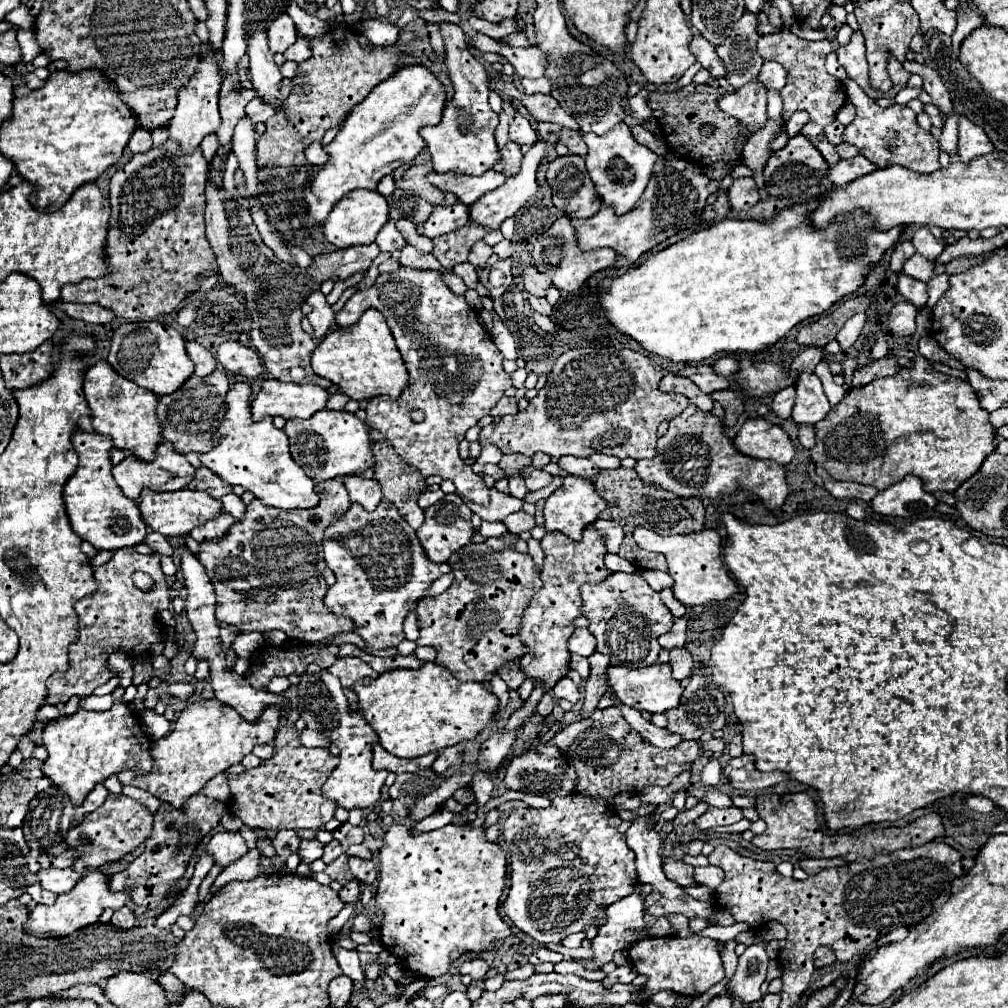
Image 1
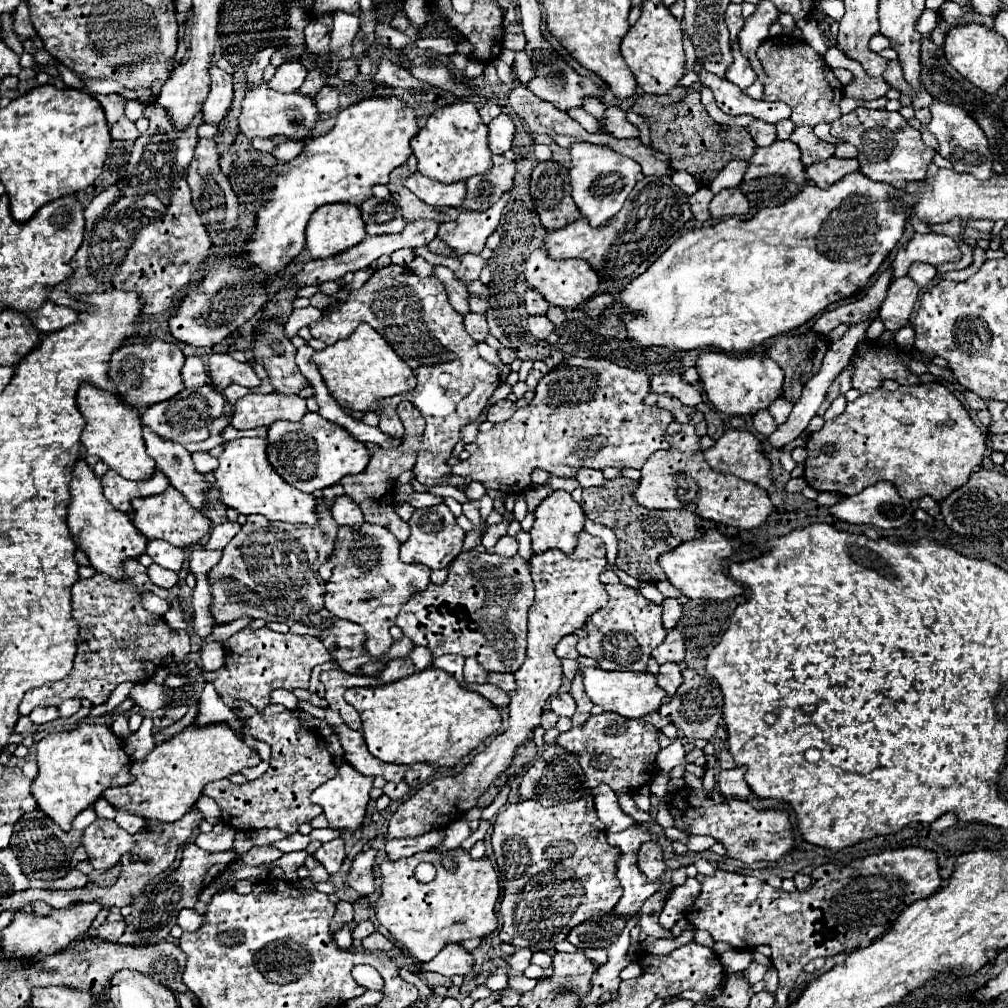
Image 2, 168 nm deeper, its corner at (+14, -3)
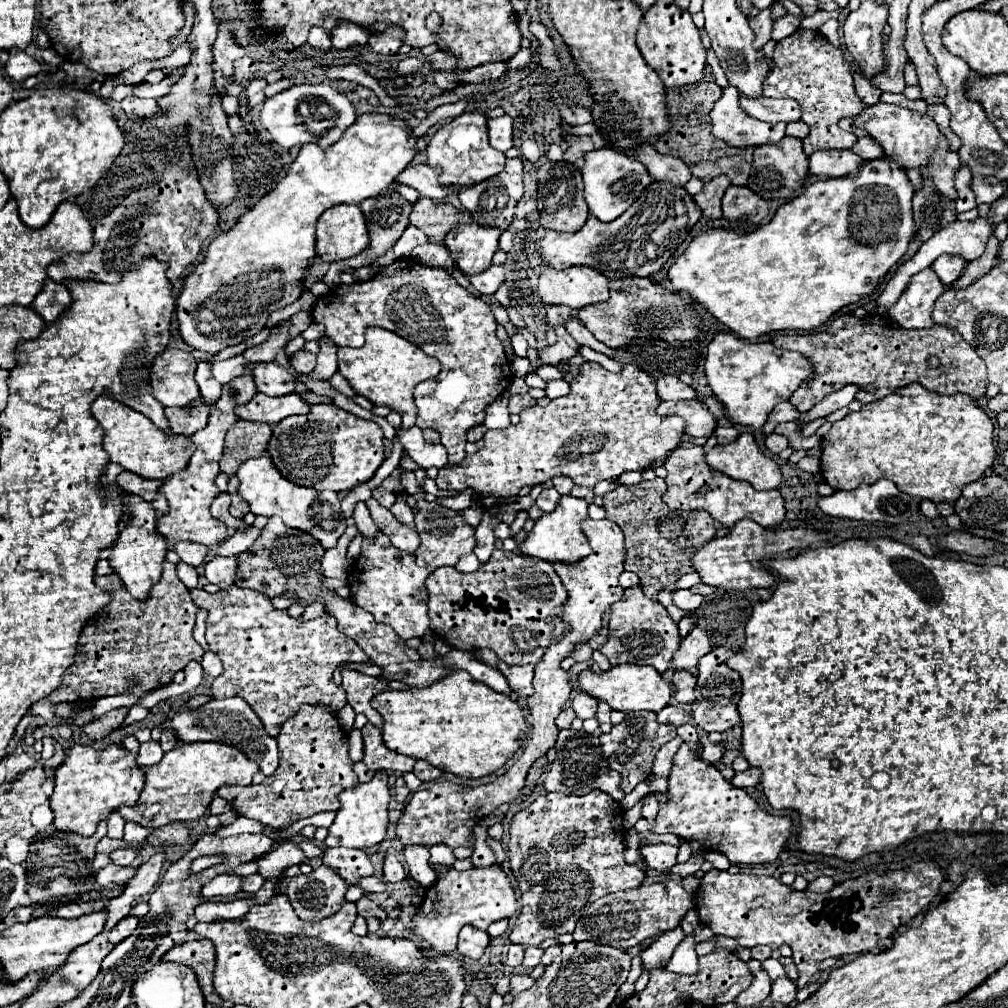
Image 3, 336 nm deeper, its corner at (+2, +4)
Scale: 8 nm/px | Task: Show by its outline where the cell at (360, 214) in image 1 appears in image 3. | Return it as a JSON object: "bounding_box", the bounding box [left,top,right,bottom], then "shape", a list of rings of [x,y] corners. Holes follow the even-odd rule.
{"bounding_box":[316,205,370,261],"shape":[[[334,205],[316,223],[316,253],[326,261],[348,259],[370,243],[366,221],[358,205]]]}

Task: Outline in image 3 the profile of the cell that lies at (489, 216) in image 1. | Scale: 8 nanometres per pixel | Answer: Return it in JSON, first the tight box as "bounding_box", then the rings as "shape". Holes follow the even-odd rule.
{"bounding_box":[444,223,500,273],"shape":[[[478,223],[456,225],[444,243],[462,273],[480,273],[490,267],[500,233],[498,227],[482,227]]]}

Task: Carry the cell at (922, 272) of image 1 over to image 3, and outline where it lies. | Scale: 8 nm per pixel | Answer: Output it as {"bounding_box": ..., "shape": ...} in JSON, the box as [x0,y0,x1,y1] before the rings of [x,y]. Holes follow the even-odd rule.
{"bounding_box":[932,255,964,285],"shape":[[[940,255],[932,263],[932,269],[940,277],[942,285],[952,285],[960,277],[962,267],[964,267],[964,259],[958,255]]]}

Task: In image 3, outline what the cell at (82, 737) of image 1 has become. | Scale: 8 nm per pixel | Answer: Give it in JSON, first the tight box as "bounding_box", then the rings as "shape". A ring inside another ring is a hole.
{"bounding_box":[50,743,144,837],"shape":[[[72,743],[66,751],[66,761],[56,769],[56,785],[50,797],[54,811],[54,829],[72,831],[84,837],[96,831],[100,819],[118,809],[122,803],[134,805],[144,787],[144,771],[138,765],[138,755],[122,745],[110,743],[102,751],[94,745]]]}

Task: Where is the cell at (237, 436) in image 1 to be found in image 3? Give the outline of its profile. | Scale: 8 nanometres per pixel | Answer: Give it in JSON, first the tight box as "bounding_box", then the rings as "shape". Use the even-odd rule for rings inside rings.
{"bounding_box":[236,451,346,549],"shape":[[[266,451],[260,457],[250,457],[248,461],[244,461],[238,467],[236,475],[240,479],[238,493],[248,501],[250,511],[254,515],[264,515],[264,517],[278,515],[284,519],[284,523],[288,527],[314,535],[314,539],[318,539],[324,549],[334,547],[338,537],[344,533],[346,523],[344,523],[344,517],[340,511],[338,493],[334,493],[334,491],[318,493],[314,487],[300,487],[300,485],[284,479]]]}

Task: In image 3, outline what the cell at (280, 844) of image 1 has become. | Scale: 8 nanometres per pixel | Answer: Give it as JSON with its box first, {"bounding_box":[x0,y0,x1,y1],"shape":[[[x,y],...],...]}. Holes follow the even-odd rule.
{"bounding_box":[202,873,242,899],"shape":[[[224,873],[218,879],[206,883],[206,887],[202,887],[202,895],[206,899],[214,899],[214,897],[236,897],[242,889],[242,877],[234,875],[234,873]]]}

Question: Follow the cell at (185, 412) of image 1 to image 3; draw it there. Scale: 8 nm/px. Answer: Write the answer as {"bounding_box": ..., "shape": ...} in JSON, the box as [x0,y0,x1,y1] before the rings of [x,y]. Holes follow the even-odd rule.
{"bounding_box":[164,397,214,435],"shape":[[[198,397],[192,407],[166,407],[164,413],[170,421],[170,427],[178,435],[192,435],[198,429],[204,429],[210,417],[210,411],[214,409],[214,403],[206,403]]]}

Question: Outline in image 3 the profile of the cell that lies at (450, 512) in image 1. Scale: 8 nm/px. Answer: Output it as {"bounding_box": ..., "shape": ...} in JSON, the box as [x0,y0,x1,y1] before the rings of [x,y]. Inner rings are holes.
{"bounding_box":[414,501,476,567],"shape":[[[418,501],[416,503],[418,511],[414,517],[414,525],[420,533],[420,547],[416,549],[416,561],[418,565],[432,565],[432,567],[444,567],[444,565],[456,565],[456,561],[472,553],[476,539],[474,539],[474,527],[470,527],[460,511],[442,507],[438,503],[428,503],[428,501]]]}

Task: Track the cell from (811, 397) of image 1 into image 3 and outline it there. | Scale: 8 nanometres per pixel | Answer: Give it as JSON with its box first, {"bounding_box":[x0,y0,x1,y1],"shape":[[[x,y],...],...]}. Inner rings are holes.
{"bounding_box":[762,401,800,435],"shape":[[[784,401],[784,403],[778,403],[774,409],[772,409],[772,413],[770,413],[770,417],[768,417],[768,421],[764,423],[764,427],[762,427],[762,431],[766,433],[766,435],[770,435],[772,431],[774,431],[774,425],[776,423],[784,423],[784,421],[794,421],[794,419],[798,419],[800,417],[800,411],[790,403],[790,401]]]}

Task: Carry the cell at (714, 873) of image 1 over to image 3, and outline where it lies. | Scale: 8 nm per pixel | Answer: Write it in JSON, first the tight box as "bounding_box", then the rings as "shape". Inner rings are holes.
{"bounding_box":[642,927,684,969],"shape":[[[674,927],[672,931],[666,931],[664,935],[660,935],[648,949],[644,949],[642,953],[642,963],[644,963],[644,969],[654,969],[654,967],[664,967],[670,957],[672,957],[672,951],[676,949],[676,945],[684,939],[684,931],[682,927]]]}

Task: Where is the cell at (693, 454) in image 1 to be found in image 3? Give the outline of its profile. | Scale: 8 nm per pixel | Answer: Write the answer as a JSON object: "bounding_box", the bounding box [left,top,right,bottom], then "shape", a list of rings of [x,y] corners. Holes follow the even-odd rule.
{"bounding_box":[664,441,786,527],"shape":[[[682,441],[664,461],[664,467],[668,471],[666,485],[668,491],[664,493],[664,501],[670,509],[704,509],[708,511],[716,521],[720,521],[724,527],[732,527],[740,519],[752,519],[760,523],[762,527],[776,527],[784,521],[786,509],[784,499],[778,489],[766,489],[756,491],[750,483],[732,479],[716,469],[712,469],[704,461],[704,447],[694,445],[690,441]]]}

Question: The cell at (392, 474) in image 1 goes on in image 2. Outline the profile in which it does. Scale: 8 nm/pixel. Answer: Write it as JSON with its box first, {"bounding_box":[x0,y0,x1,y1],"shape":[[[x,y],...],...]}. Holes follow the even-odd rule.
{"bounding_box":[340,402,426,542],"shape":[[[400,402],[398,406],[398,416],[405,428],[405,440],[404,444],[400,448],[390,448],[390,450],[376,450],[372,454],[372,460],[370,464],[366,466],[366,470],[362,474],[356,474],[356,476],[346,476],[340,480],[340,484],[344,486],[344,494],[356,502],[364,514],[364,520],[370,522],[370,524],[380,524],[384,528],[388,528],[398,542],[406,542],[406,538],[410,536],[410,530],[408,530],[408,524],[404,520],[398,518],[398,514],[394,512],[394,488],[392,488],[392,482],[390,478],[392,476],[398,476],[402,474],[404,470],[412,468],[414,462],[416,462],[416,452],[420,448],[420,438],[424,434],[424,428],[426,428],[426,422],[422,418],[422,414],[410,404],[410,402]]]}

